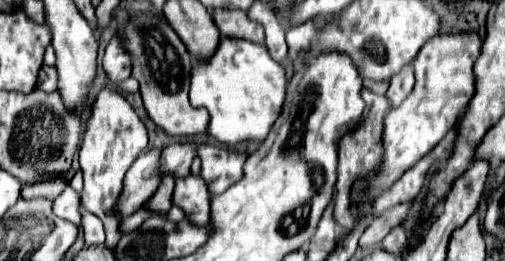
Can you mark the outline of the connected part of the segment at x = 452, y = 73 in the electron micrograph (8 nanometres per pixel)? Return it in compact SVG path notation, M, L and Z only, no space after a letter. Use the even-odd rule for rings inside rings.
M477 32L461 34L439 34L431 38L417 54L415 66L415 88L409 98L399 106L389 110L385 116L385 160L381 168L367 180L369 198L377 198L387 190L407 168L419 162L431 148L451 130L457 114L469 104L471 94L475 94L475 58L483 48L483 38Z

